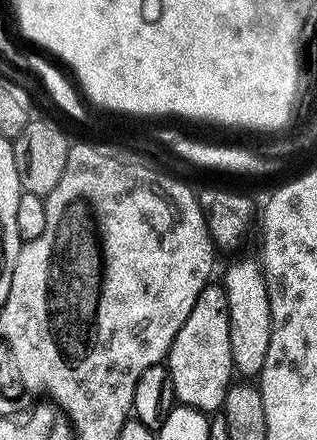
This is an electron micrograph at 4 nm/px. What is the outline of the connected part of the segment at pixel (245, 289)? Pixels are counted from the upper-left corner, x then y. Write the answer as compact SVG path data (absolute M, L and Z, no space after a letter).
M242 259L226 273L223 288L230 303L230 349L233 368L246 379L259 378L265 369L273 335L273 313L270 311L268 280L259 260Z

